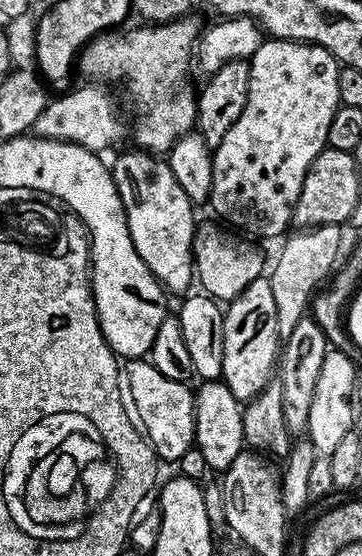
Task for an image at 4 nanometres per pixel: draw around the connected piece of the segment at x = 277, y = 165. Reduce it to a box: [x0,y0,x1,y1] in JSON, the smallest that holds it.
[209,38,341,237]

